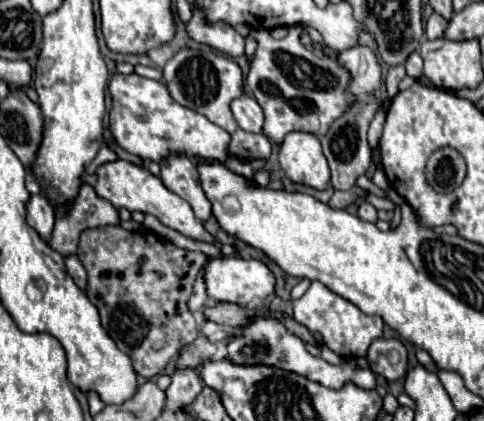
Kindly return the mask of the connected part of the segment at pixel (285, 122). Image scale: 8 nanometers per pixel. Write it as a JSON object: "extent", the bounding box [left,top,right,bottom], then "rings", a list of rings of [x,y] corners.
{"extent":[246,26,352,144],"rings":[[[292,26],[286,38],[272,38],[268,30],[252,30],[258,40],[256,58],[250,64],[246,78],[256,102],[264,110],[262,134],[270,142],[282,144],[290,132],[310,132],[322,138],[332,122],[344,114],[344,108],[352,104],[352,92],[348,92],[348,68],[340,68],[340,62],[332,56],[316,56],[298,40],[300,26]]]}

